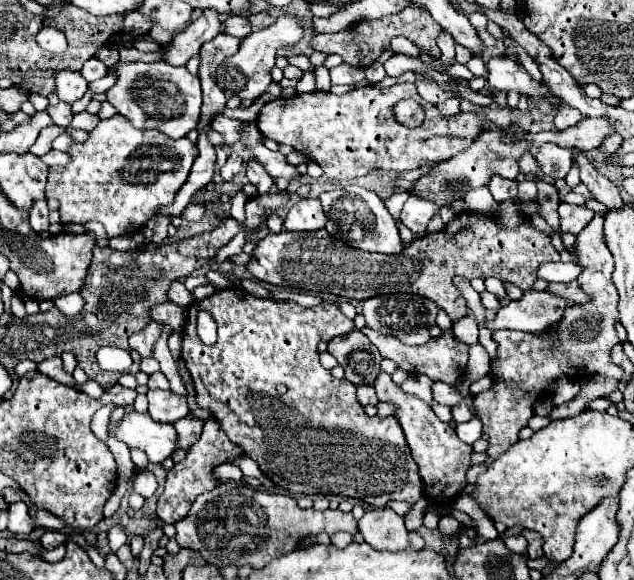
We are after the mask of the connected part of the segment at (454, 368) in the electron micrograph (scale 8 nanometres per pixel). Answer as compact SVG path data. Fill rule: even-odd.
M369 327L361 329L376 347L380 351L382 357L386 359L392 359L400 369L408 371L408 373L422 373L422 375L428 375L432 381L446 381L446 383L454 383L466 369L466 361L468 361L468 345L466 343L458 343L450 331L444 331L442 337L436 337L436 339L430 339L426 345L420 345L420 347L410 347L410 345L404 345L404 343L398 343L398 339L394 339L392 335L382 335L382 333L376 333Z

